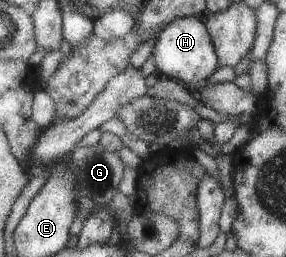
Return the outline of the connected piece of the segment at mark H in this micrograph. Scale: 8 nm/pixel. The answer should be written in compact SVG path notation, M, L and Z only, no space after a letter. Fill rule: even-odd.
M195 16L175 19L159 34L153 54L159 76L167 76L187 85L203 84L220 67L216 45L206 22Z

